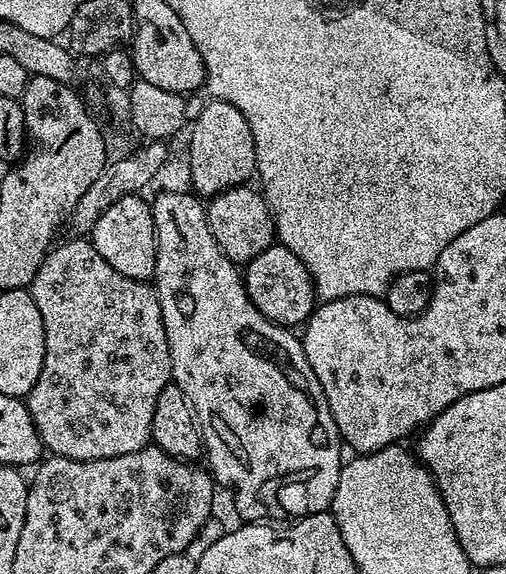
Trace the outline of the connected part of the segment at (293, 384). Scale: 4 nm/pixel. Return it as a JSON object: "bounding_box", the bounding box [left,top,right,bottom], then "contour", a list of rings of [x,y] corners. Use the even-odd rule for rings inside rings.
{"bounding_box":[151,190,342,524],"contour":[[[168,190],[165,194],[158,195],[156,199],[151,199],[152,219],[156,233],[154,289],[162,308],[162,324],[170,348],[172,382],[178,388],[182,388],[186,400],[192,405],[192,411],[196,414],[196,424],[200,427],[202,454],[205,459],[208,457],[207,469],[219,485],[221,482],[226,489],[232,490],[232,502],[236,505],[237,512],[244,517],[241,519],[249,523],[256,524],[261,520],[299,520],[308,517],[309,514],[323,514],[331,507],[332,497],[338,488],[338,476],[342,465],[342,457],[340,458],[342,439],[334,424],[334,416],[330,412],[330,404],[326,400],[322,384],[318,384],[318,376],[314,376],[314,368],[310,368],[310,360],[306,360],[303,341],[297,335],[295,338],[292,335],[295,333],[289,327],[271,322],[269,318],[262,316],[262,312],[258,312],[258,308],[254,308],[244,287],[241,267],[231,262],[226,252],[222,252],[222,248],[218,248],[218,240],[214,240],[214,232],[210,232],[205,203],[195,193],[187,193]]]}

